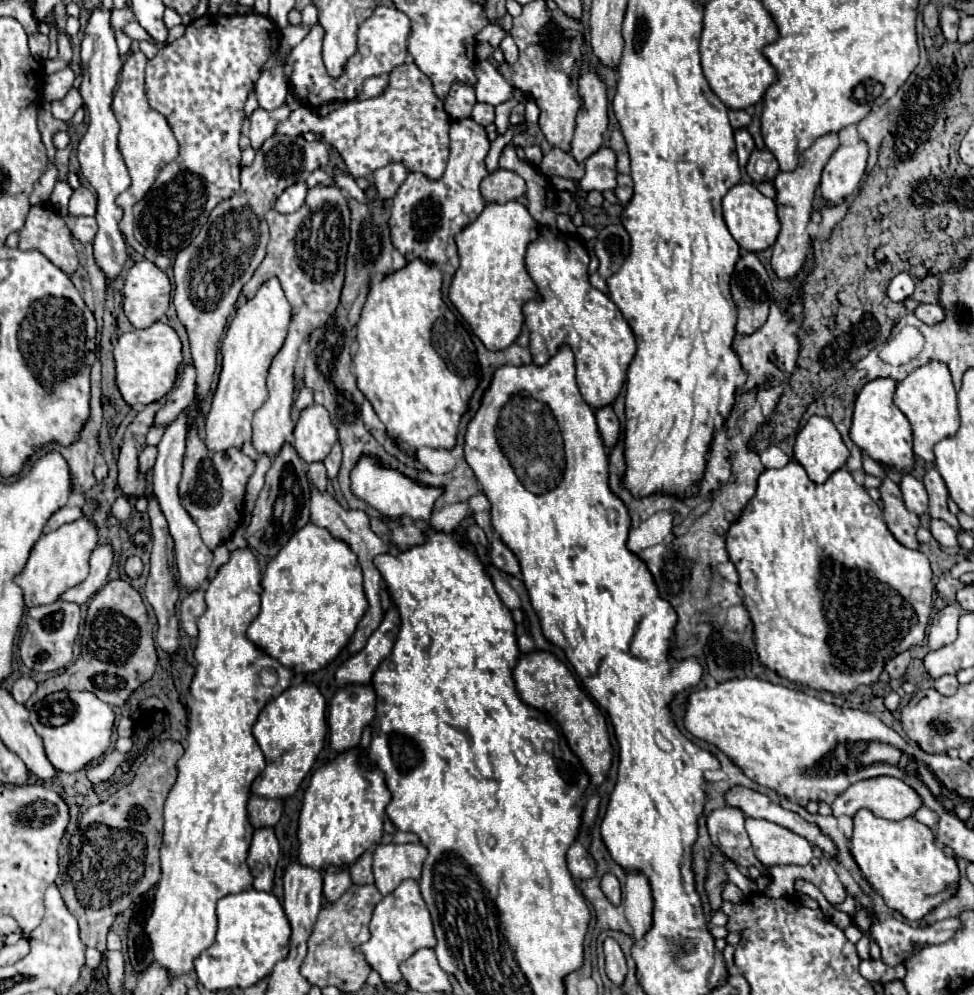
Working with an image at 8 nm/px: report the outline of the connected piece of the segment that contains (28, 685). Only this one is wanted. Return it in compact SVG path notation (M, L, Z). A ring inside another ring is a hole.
M20 677L14 687L12 687L12 697L18 701L18 703L26 703L28 697L36 691L36 681L32 677Z

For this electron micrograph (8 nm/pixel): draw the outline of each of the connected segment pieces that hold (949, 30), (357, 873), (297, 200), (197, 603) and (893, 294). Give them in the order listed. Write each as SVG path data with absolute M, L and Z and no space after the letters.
M944 7L942 13L940 13L940 29L942 29L942 35L948 43L954 43L956 41L956 31L958 31L958 11L952 11L952 7Z
M364 851L352 865L352 883L356 885L366 885L366 883L374 883L374 875L372 875L372 851Z
M294 183L292 187L288 187L288 189L278 197L274 209L276 209L278 213L292 213L292 211L298 211L298 209L304 205L306 193L308 193L306 183Z
M196 589L196 591L190 591L184 599L182 599L182 605L180 605L180 623L184 627L184 631L190 635L190 637L196 637L198 635L198 629L196 629L196 623L200 619L200 615L204 613L204 589Z
M898 273L888 285L888 297L892 301L904 301L914 293L914 281L908 273Z

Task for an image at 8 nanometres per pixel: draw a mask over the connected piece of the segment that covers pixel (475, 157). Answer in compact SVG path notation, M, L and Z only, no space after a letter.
M474 119L454 121L450 127L450 159L444 177L430 181L420 173L408 173L400 191L392 199L388 221L392 245L406 261L422 259L436 267L450 265L452 269L458 269L458 251L454 237L466 225L470 225L486 205L484 197L480 195L480 181L488 175L488 169L484 165L488 151L490 141L484 127L480 127Z

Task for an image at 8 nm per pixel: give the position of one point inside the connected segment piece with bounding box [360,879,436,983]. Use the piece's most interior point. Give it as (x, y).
(401, 924)

